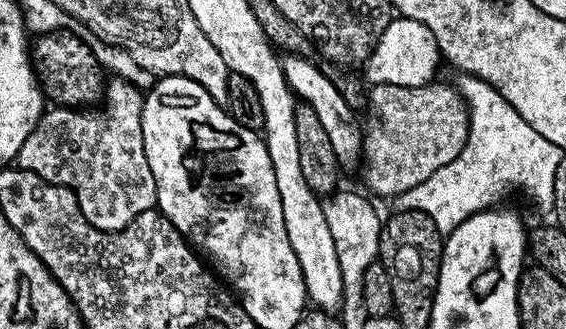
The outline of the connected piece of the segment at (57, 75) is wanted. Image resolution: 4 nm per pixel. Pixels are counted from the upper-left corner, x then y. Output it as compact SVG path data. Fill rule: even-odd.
M58 29L41 33L31 43L31 58L33 71L37 74L37 82L41 84L42 92L50 104L58 107L80 108L82 105L97 105L102 102L107 86L106 76L101 76L101 67L97 64L97 55L77 35L72 35L66 29Z

